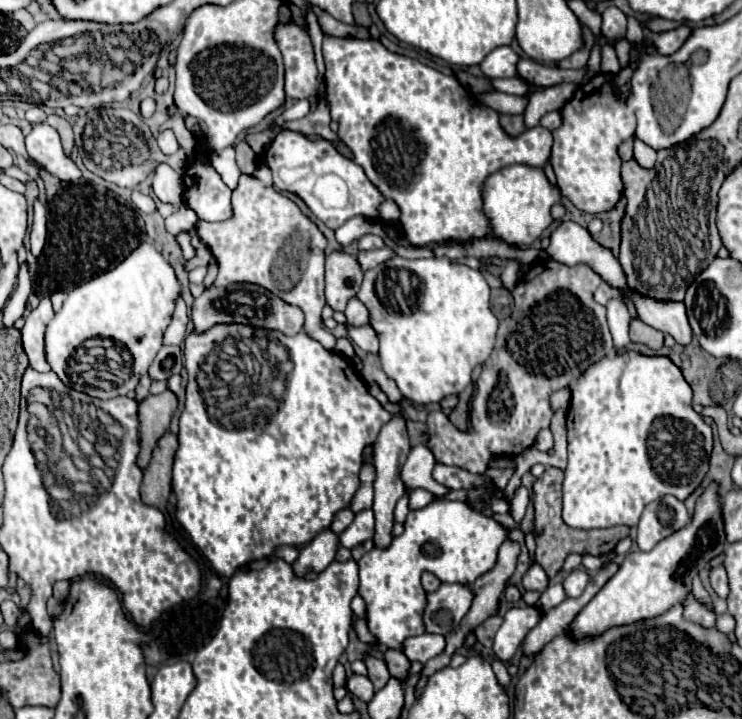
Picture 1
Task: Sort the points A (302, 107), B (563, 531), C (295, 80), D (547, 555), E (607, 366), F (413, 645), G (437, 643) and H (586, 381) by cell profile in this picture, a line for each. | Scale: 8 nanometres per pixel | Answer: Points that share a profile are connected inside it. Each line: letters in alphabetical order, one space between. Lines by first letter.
A
B D
C
E H
F G

